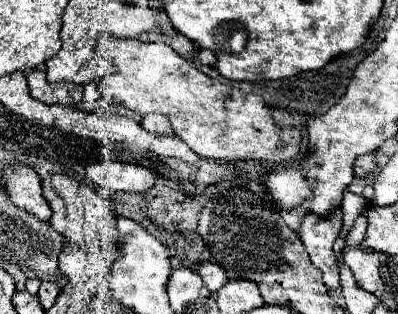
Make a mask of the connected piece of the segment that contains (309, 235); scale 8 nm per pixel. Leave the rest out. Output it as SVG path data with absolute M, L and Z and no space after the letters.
M336 209L330 219L320 219L308 213L302 219L300 227L300 241L304 243L310 261L322 271L322 281L328 289L340 289L338 279L338 261L334 257L334 241L338 239L342 227L342 211Z

